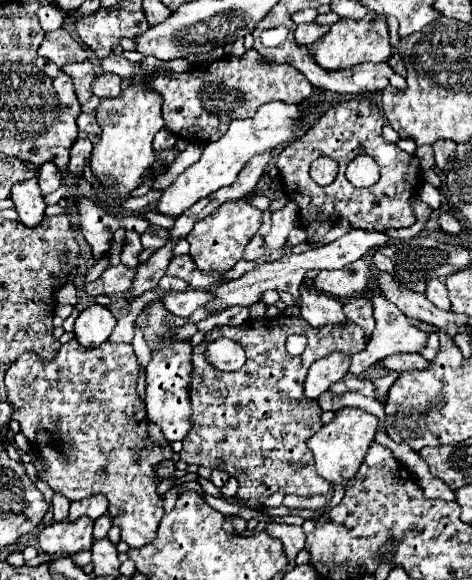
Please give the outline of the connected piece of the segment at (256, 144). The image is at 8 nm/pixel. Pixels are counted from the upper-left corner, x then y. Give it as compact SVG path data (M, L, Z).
M272 102L272 104L264 104L256 110L254 118L248 120L232 120L226 134L216 140L210 142L204 148L202 158L192 164L190 168L186 168L174 182L170 188L166 188L162 192L162 198L158 200L158 208L156 212L162 216L170 216L170 218L178 218L182 216L192 204L196 204L200 198L210 196L212 192L216 192L218 188L230 186L236 176L240 174L240 168L244 168L244 164L260 154L260 152L268 152L274 148L282 148L286 146L290 140L294 140L298 136L298 130L302 128L300 122L296 122L300 110L296 104L280 104L280 102Z

